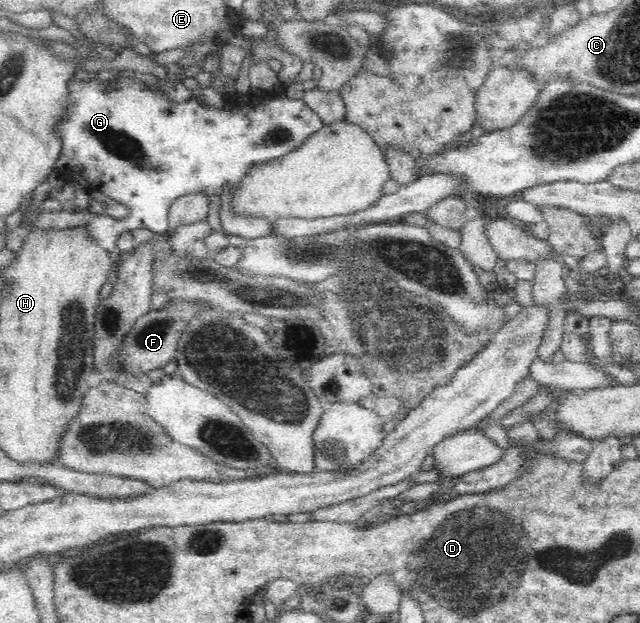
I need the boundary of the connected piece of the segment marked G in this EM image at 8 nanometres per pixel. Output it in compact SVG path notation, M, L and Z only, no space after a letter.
M132 73L114 82L119 84L118 88L110 86L106 81L91 80L83 75L72 80L69 83L71 104L68 117L53 131L62 144L59 166L66 183L72 181L76 173L81 173L89 187L96 187L112 201L123 203L129 210L129 215L122 219L98 214L85 227L87 236L96 245L109 251L114 268L125 259L116 243L122 233L146 228L157 236L164 235L168 231L168 209L178 197L202 192L209 200L210 195L220 195L226 187L233 194L239 181L254 164L281 158L325 127L322 119L308 107L303 98L288 98L285 85L282 84L268 92L250 88L241 97L234 99L232 95L226 95L223 107L217 109L204 102L200 104L193 97L182 103L172 103L158 92L153 93L150 88L145 88L148 82L149 86L153 86L152 81Z

